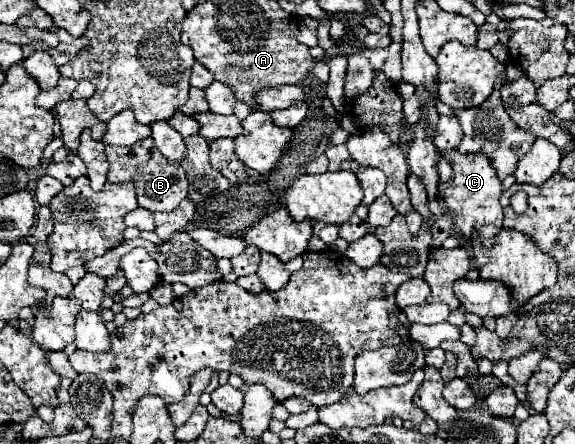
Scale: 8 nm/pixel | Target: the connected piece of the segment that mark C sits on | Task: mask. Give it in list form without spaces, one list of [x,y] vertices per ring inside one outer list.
[[[456,149],[450,151],[438,151],[442,159],[450,161],[454,179],[452,181],[440,181],[438,193],[444,199],[448,211],[452,213],[454,227],[462,237],[470,237],[472,231],[478,233],[480,241],[490,247],[494,243],[494,235],[498,233],[498,227],[502,227],[502,181],[494,171],[492,161],[484,153],[460,153]]]

